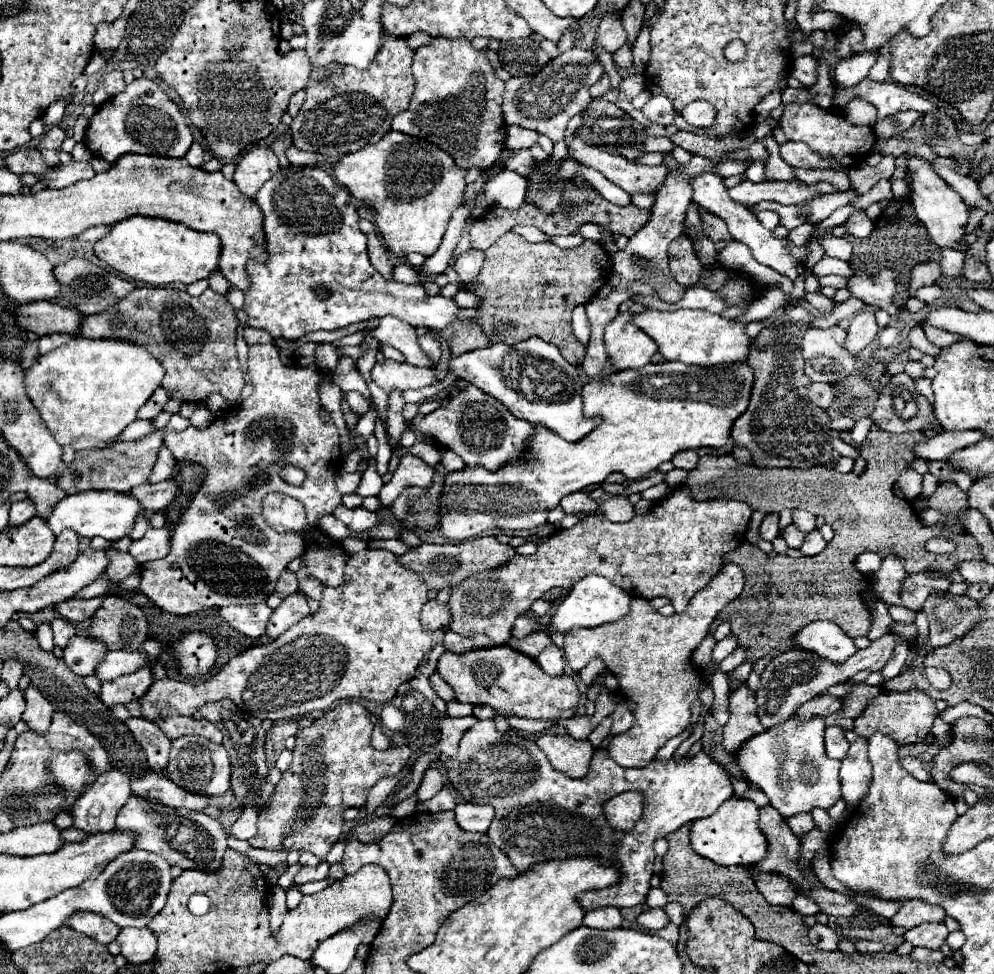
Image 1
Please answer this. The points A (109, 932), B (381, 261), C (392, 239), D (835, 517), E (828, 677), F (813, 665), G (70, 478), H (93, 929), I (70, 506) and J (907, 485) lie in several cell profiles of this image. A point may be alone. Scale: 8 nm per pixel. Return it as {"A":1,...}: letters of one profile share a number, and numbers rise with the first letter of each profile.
{"A":1,"B":2,"C":3,"D":4,"E":5,"F":5,"G":6,"H":1,"I":7,"J":8}

